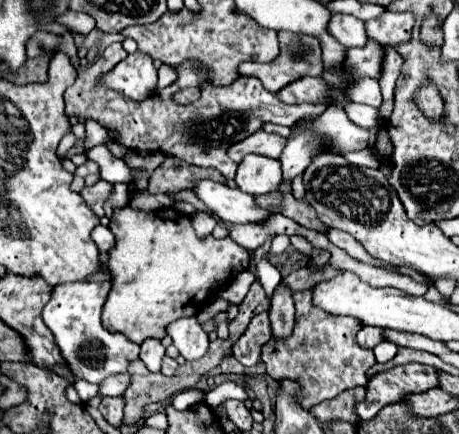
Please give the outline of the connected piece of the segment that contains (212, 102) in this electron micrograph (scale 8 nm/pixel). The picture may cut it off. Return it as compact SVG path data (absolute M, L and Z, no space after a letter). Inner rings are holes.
M112 43L110 47L106 47L100 57L82 73L78 73L76 81L72 87L68 87L64 91L64 101L66 101L66 115L76 115L78 118L93 119L98 121L103 127L113 130L118 135L118 143L124 145L128 149L134 149L138 151L162 151L166 155L172 155L172 157L178 157L186 163L192 163L192 165L198 165L198 167L214 167L218 171L224 173L226 179L234 179L236 177L236 169L238 169L238 163L234 163L226 151L228 151L228 145L234 145L236 141L242 141L244 137L256 133L262 129L264 123L278 123L280 125L286 125L286 127L294 127L296 123L300 121L312 121L312 117L320 117L320 113L332 105L332 103L302 103L302 105L284 105L276 95L268 93L260 79L256 77L238 77L232 85L228 87L212 87L212 85L202 85L202 77L196 73L198 69L192 69L188 67L186 63L180 65L180 79L176 83L172 83L170 87L164 89L164 95L160 93L154 93L152 97L144 99L144 101L128 101L128 97L120 97L120 93L104 87L100 83L100 77L114 69L128 53L122 49L122 43ZM202 85L202 97L196 101L196 103L190 103L190 105L178 105L172 101L174 93L180 91L180 89L186 89L186 87L200 87Z

